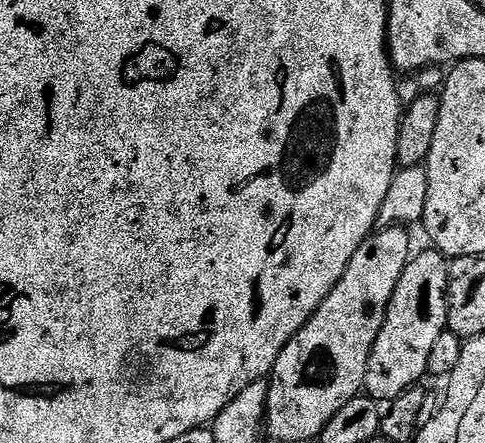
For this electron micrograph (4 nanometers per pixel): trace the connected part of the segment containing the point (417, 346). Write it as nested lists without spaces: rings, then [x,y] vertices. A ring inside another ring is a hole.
[[[426,248],[408,262],[385,316],[385,324],[373,344],[367,369],[366,393],[372,398],[390,400],[410,386],[422,383],[427,374],[433,343],[447,329],[447,285],[451,279],[448,259],[434,248]]]

